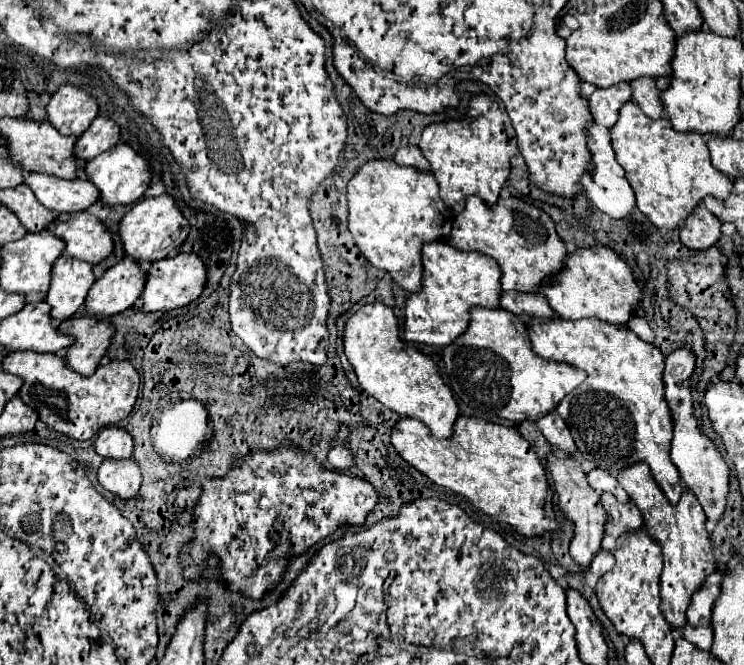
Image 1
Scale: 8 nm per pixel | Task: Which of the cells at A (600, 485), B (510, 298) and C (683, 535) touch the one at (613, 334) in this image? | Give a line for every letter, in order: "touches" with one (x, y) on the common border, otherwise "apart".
A: touches (607, 471)
B: touches (542, 318)
C: touches (654, 481)

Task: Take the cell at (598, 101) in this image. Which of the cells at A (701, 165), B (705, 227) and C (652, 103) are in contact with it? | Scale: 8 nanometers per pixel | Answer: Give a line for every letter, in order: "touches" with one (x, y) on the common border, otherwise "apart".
A: touches (619, 111)
B: apart
C: touches (631, 91)

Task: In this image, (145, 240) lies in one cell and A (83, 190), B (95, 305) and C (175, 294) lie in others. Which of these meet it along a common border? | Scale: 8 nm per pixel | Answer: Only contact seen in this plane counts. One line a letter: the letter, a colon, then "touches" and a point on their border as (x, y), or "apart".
A: apart
B: touches (135, 259)
C: touches (157, 260)

